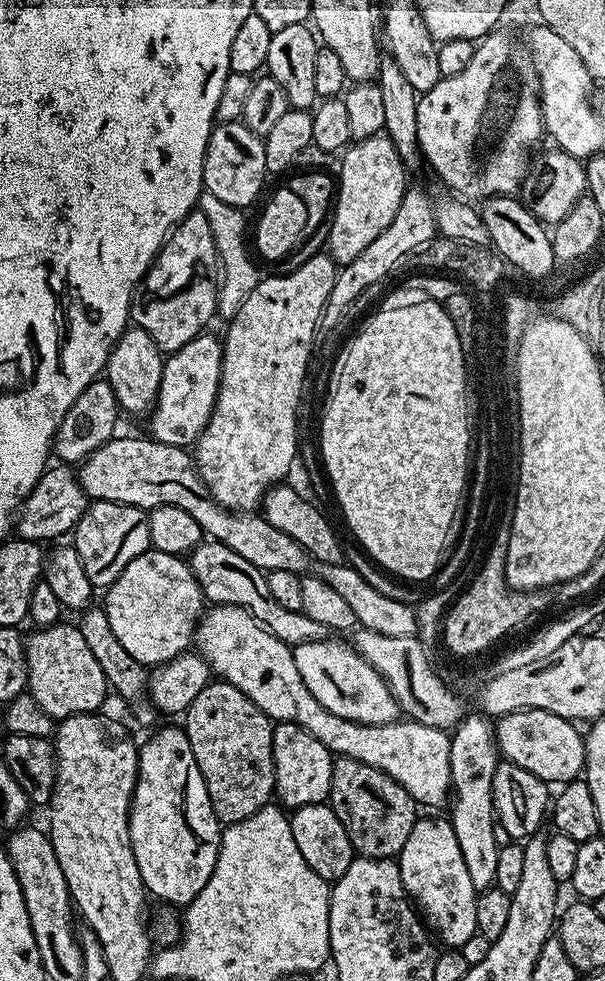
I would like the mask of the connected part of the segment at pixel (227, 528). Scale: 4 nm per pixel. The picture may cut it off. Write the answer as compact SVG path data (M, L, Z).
M117 435L106 442L78 468L78 483L92 500L109 500L151 510L162 506L178 506L186 510L202 529L205 537L230 546L234 554L263 569L265 573L281 568L301 574L309 571L310 557L295 536L282 534L263 515L234 512L221 508L204 484L196 468L193 453L188 448L170 446L151 438Z

